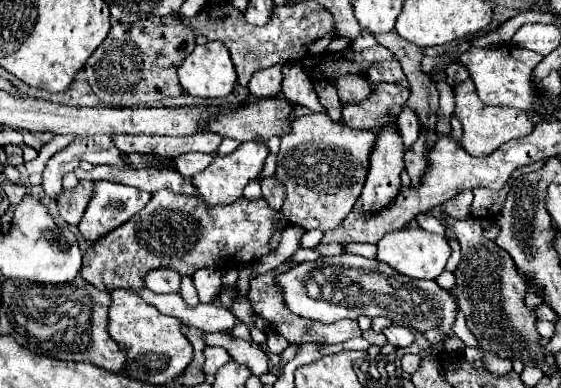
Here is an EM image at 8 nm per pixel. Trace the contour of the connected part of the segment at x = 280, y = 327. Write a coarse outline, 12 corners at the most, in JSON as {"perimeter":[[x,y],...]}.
{"perimeter":[[292,266],[250,280],[256,314],[290,344],[342,344],[360,336],[356,320],[320,324],[284,306],[274,276]]}

